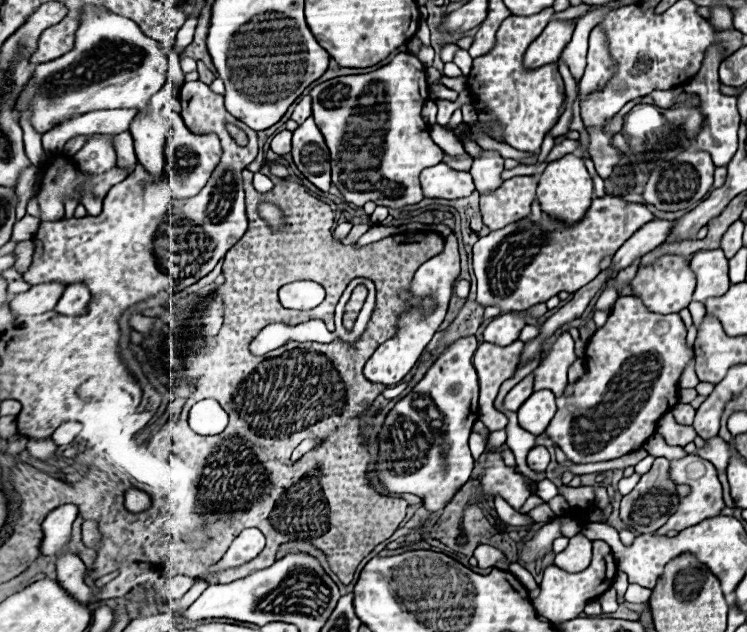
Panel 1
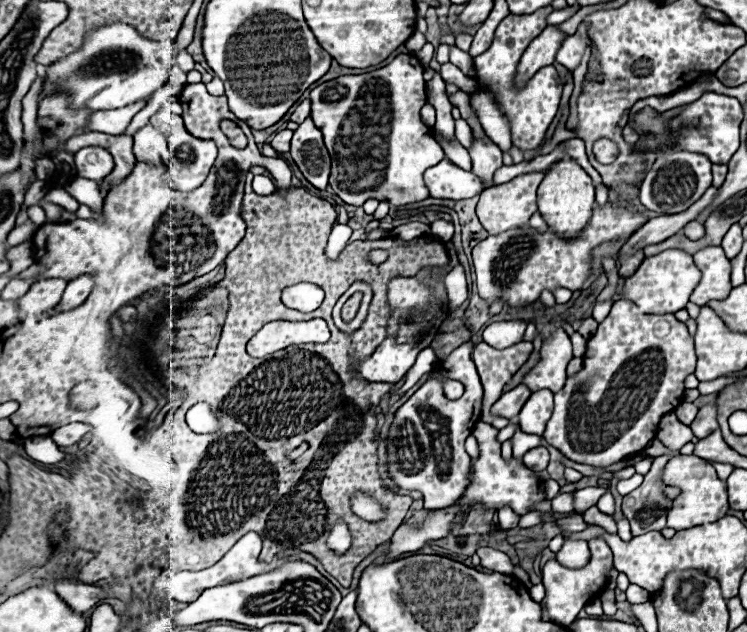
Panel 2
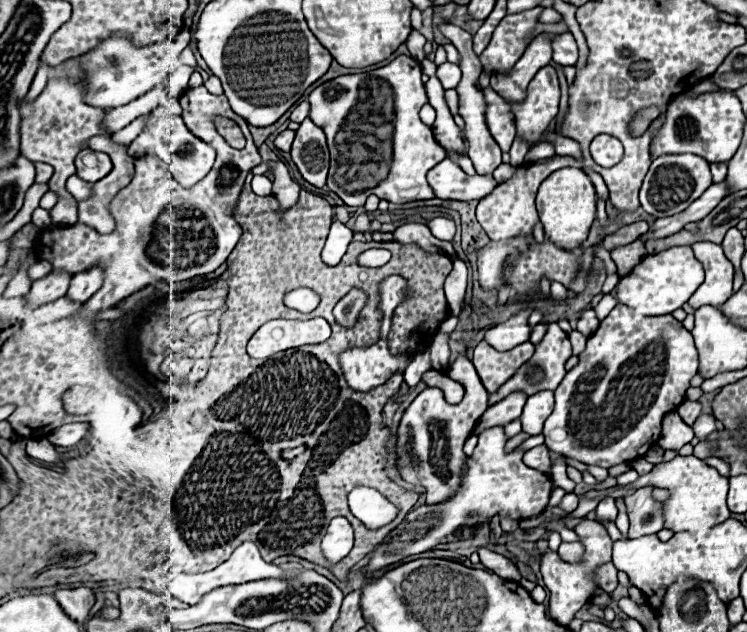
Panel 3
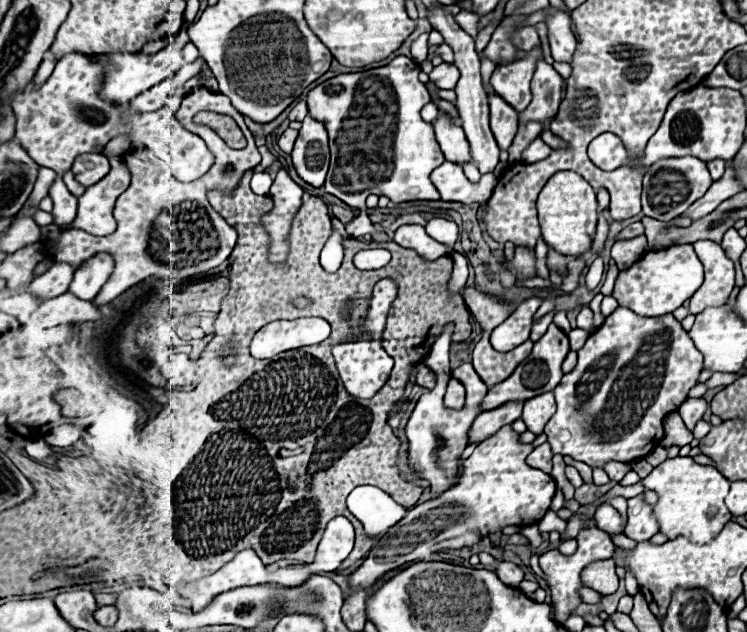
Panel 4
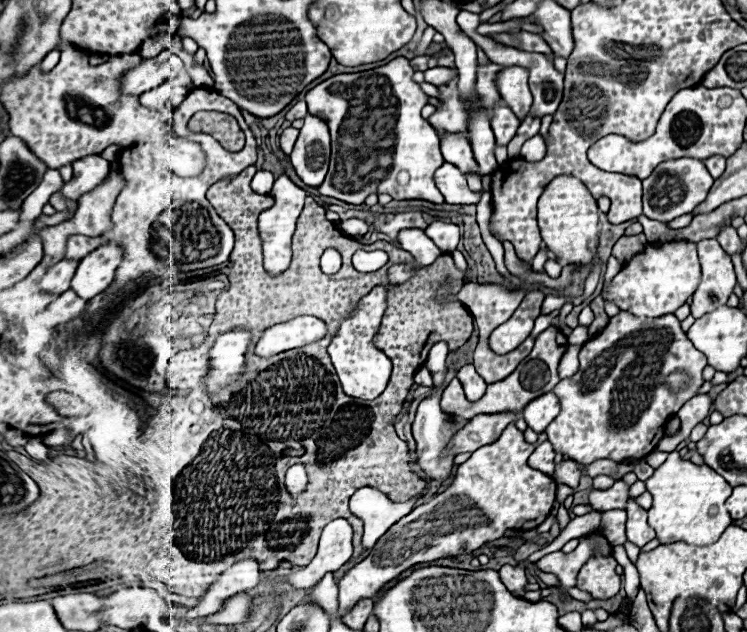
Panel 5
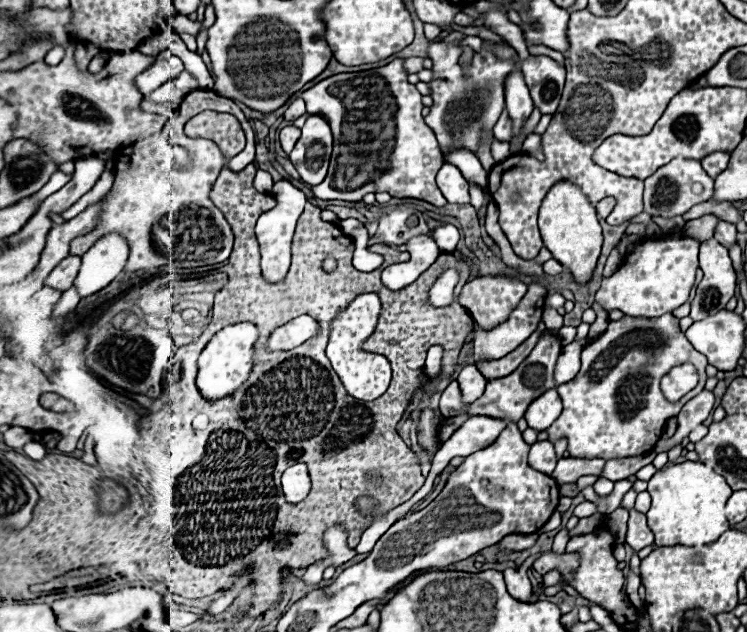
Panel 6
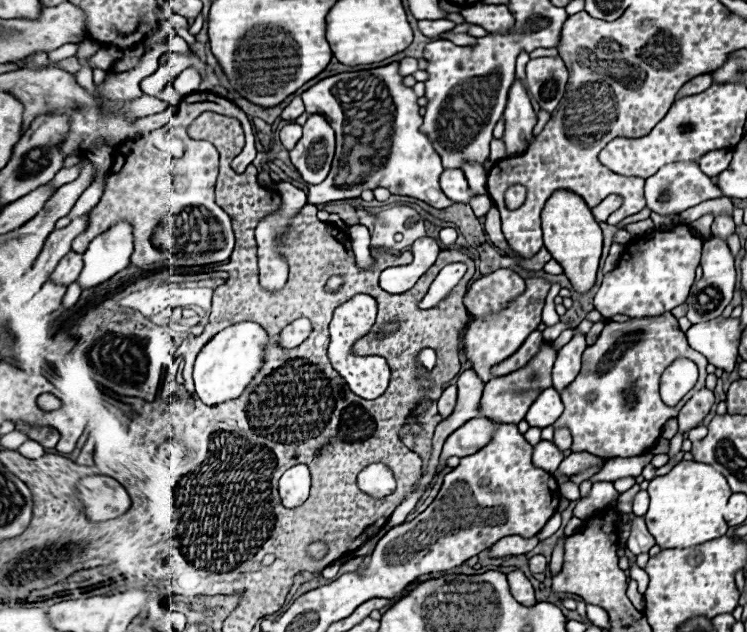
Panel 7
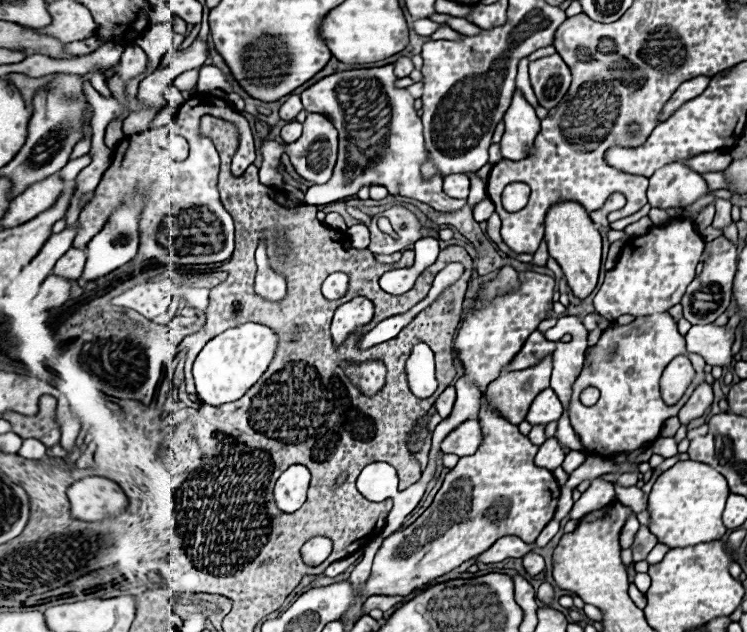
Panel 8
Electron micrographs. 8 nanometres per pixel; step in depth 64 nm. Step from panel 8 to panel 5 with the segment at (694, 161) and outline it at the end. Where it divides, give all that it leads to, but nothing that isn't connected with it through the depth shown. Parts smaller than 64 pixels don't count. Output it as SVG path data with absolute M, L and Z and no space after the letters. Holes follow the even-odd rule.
M710 156L708 160L704 160L708 172L712 174L714 179L717 179L722 172L724 172L724 166L726 166L726 158L724 156Z

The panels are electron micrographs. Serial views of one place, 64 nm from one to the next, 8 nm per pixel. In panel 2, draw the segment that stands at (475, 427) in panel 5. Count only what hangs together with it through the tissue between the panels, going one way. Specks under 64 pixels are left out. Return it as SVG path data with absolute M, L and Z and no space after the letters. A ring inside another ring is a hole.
M518 384L514 390L506 392L500 396L500 400L490 408L492 416L502 416L502 418L514 418L518 416L522 404L526 404L526 400L530 398L530 390L524 384Z

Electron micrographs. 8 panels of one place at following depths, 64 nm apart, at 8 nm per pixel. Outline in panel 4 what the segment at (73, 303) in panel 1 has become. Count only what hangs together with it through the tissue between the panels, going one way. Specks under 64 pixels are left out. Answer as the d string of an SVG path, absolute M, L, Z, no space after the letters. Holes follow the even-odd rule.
M110 254L92 256L74 272L74 280L68 292L72 292L80 300L92 300L110 278L112 268L114 268L114 256Z

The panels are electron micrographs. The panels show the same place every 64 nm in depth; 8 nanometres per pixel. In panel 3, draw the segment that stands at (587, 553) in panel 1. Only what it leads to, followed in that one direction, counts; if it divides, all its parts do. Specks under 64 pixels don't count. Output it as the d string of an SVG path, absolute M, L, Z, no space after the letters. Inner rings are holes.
M562 542L558 548L558 554L564 562L576 562L582 556L580 550L582 550L580 542Z

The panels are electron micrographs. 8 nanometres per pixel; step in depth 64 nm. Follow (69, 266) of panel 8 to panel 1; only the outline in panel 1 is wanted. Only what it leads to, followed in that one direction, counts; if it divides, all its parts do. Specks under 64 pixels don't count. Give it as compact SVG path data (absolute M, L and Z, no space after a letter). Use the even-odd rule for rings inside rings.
M58 282L32 286L28 292L16 294L10 302L10 308L18 316L44 314L48 310L54 310L54 306L58 304L64 288L66 288L66 284L58 284Z

